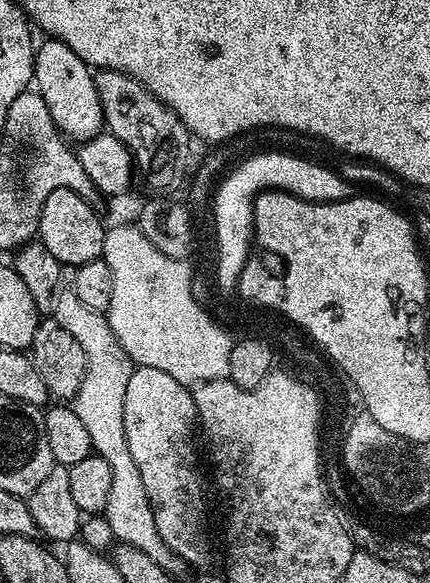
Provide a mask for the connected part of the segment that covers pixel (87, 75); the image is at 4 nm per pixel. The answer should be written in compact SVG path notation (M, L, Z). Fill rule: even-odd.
M49 38L36 47L33 55L33 82L36 93L47 104L51 120L66 139L80 144L102 133L105 126L103 108L97 92L94 71L67 44L58 38ZM74 138L74 139L73 139Z

